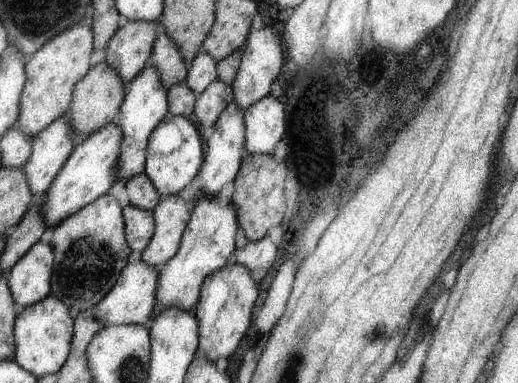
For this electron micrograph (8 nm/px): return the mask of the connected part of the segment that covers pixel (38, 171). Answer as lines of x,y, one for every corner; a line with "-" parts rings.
70,115
59,116
39,132
34,138
32,154
22,167
27,173
32,193
47,194
79,140

